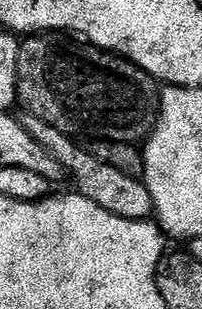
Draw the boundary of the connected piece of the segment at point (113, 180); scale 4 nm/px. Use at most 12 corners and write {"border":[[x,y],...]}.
{"border":[[20,121],[61,163],[76,195],[119,218],[154,215],[144,179],[96,160],[74,137]]}

